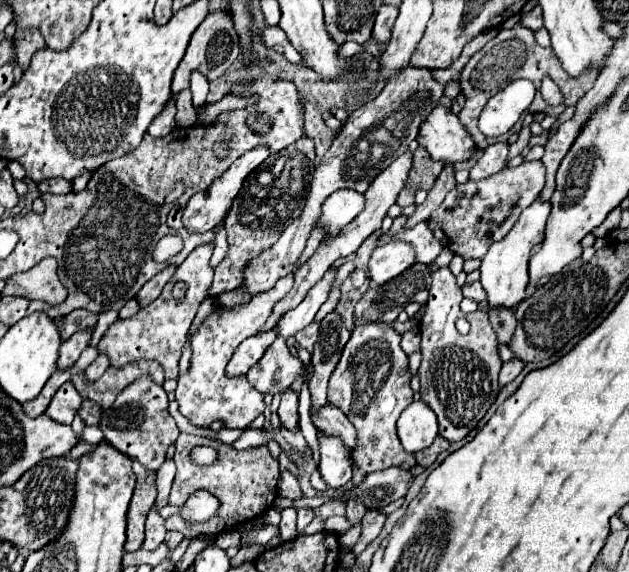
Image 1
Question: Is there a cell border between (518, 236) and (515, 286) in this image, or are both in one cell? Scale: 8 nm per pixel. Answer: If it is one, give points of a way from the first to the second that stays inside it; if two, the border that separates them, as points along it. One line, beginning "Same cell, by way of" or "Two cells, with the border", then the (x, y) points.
Same cell, by way of (520, 261)

